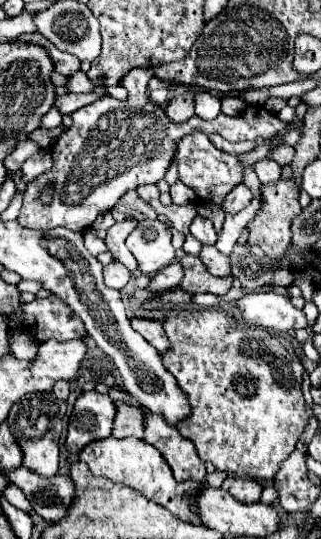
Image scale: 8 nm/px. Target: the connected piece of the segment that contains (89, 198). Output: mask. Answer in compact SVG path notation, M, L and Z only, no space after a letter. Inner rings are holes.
M134 69L122 79L122 87L128 89L128 99L120 101L106 95L70 113L72 127L62 133L50 149L54 161L52 169L26 185L24 205L18 217L24 227L44 231L54 227L86 231L94 223L94 219L110 211L126 191L162 181L170 163L176 159L176 141L192 131L204 131L206 135L218 133L232 143L256 141L258 137L262 137L264 141L272 141L278 137L280 145L294 147L300 141L302 123L286 123L278 119L276 113L270 113L264 107L256 105L246 107L246 111L236 117L220 113L212 121L198 115L190 117L184 123L170 121L166 117L166 111L146 97L144 83L148 83L152 75L154 69ZM48 181L54 183L54 203L44 207L36 201L36 197L40 187Z

